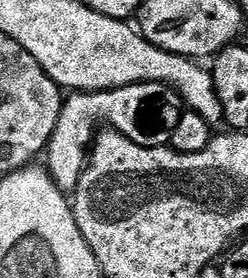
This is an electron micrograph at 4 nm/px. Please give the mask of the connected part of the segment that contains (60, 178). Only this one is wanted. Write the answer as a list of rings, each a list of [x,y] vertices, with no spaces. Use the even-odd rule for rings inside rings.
[[[132,84],[114,91],[71,93],[69,97],[61,105],[58,126],[46,149],[46,166],[64,192],[71,191],[74,186],[72,166],[78,168],[85,163],[88,147],[103,126],[122,133],[136,145],[165,147],[169,145],[184,106],[180,96],[166,84]],[[148,112],[150,116],[146,116]]]

